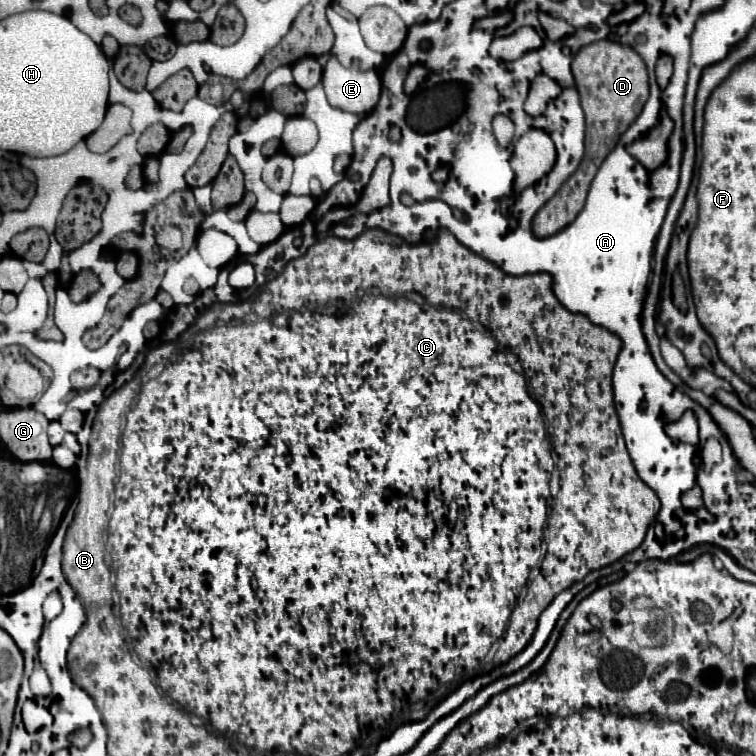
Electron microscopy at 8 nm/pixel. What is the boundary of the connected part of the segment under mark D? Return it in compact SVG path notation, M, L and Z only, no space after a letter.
M597 41L575 55L571 69L585 111L585 157L579 169L571 175L571 183L591 183L603 159L639 117L649 97L647 67L633 49L613 41Z

